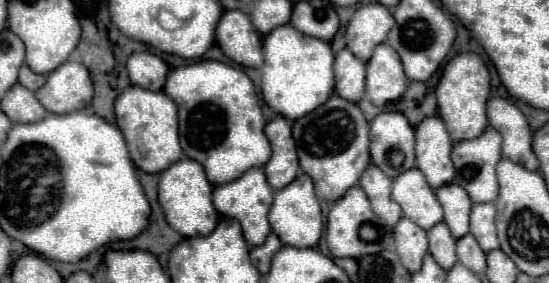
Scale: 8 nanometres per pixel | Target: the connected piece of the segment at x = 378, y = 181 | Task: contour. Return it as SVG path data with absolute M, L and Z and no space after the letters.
M370 165L360 179L360 187L368 195L372 203L372 211L384 221L384 225L394 227L396 221L400 221L402 217L402 209L400 205L396 205L396 201L392 201L390 177L386 177L376 165Z

